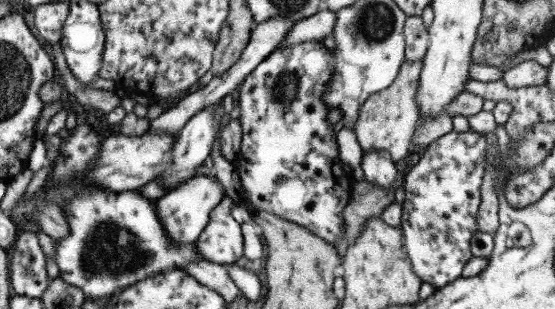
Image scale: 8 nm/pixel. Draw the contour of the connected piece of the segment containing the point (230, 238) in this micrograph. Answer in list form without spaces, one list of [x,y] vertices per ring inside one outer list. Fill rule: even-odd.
[[[229,195],[211,212],[209,224],[196,240],[201,256],[215,264],[234,264],[243,256],[243,234],[239,222],[231,215],[234,206]]]

